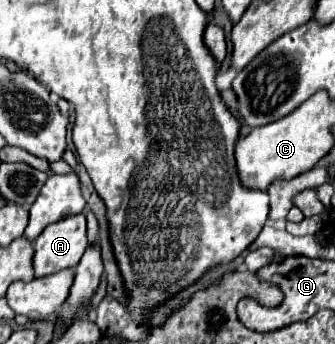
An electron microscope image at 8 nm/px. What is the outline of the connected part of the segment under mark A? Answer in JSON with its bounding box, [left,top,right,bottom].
[34,213,86,277]

